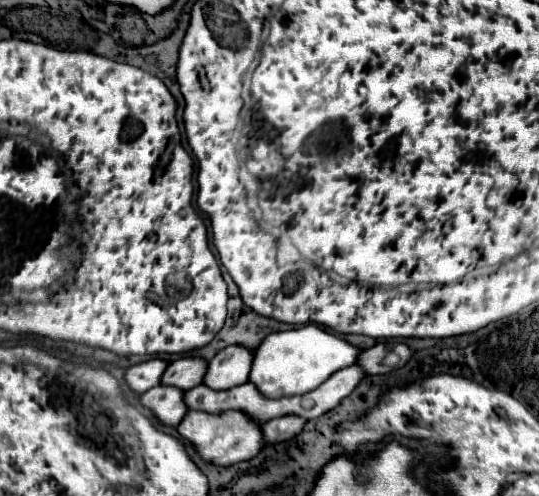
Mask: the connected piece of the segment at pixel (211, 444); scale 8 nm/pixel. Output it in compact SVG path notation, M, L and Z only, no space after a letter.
M237 409L225 411L225 413L189 411L179 425L179 433L185 439L189 439L191 443L195 443L195 447L203 459L207 459L215 465L221 465L221 467L227 467L227 465L233 465L239 461L247 461L265 447L261 425L255 423L253 417L247 417L245 413L239 413Z

